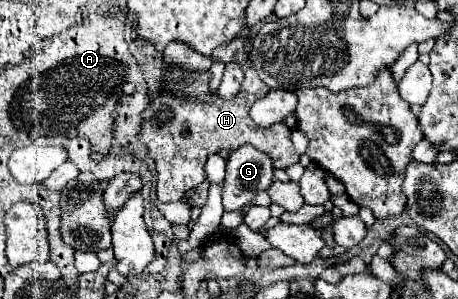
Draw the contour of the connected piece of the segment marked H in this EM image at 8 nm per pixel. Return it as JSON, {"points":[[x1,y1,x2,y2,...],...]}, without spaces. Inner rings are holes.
{"points":[[164,68,164,94,158,96,144,112,144,124,140,142,150,148,150,156,156,162,156,194,160,202,176,202,184,198,184,192,196,188,206,178,206,156,222,150,234,150,242,144,252,144,256,150,262,150,272,156,276,168,286,168,298,162,300,154,294,150,290,140,290,128,286,124,274,124,270,128,260,128,250,118,250,106,262,98,270,88,258,78,254,68,246,70,242,90,232,100,220,100,212,96,196,96,192,100,192,80,202,80,202,72,184,72,182,68],[190,130,188,138,184,132]]}

